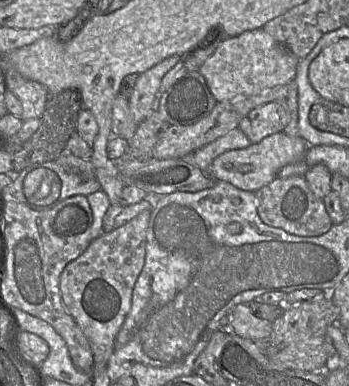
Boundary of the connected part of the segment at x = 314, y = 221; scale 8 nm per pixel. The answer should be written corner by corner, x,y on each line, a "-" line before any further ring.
304,176
276,177
257,190
255,195
258,199
258,214
268,226
281,228
293,235
315,237
327,233
333,225
323,200
315,197

